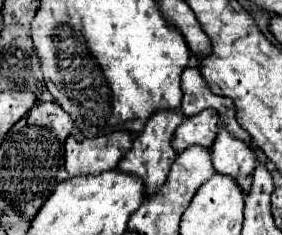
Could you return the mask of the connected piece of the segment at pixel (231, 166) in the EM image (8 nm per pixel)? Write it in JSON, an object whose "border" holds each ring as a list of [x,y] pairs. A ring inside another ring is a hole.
{"border":[[[220,125],[220,131],[212,145],[212,161],[218,173],[232,175],[244,193],[250,191],[250,175],[258,163],[256,151],[242,139],[232,137],[224,125]]]}

